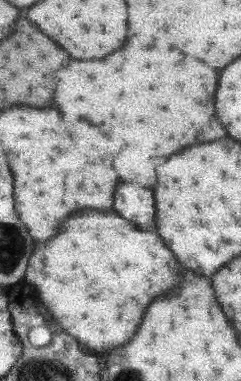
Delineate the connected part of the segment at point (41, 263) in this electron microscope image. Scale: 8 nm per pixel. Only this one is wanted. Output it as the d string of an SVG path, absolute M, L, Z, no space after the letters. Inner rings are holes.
M84 209L80 215L62 221L60 229L60 234L50 241L34 245L23 280L36 289L40 303L64 333L78 339L86 349L102 353L128 343L132 333L136 333L136 325L140 325L146 305L154 301L152 297L172 291L176 281L180 281L180 265L155 232L138 231L130 221L124 221L114 213Z

